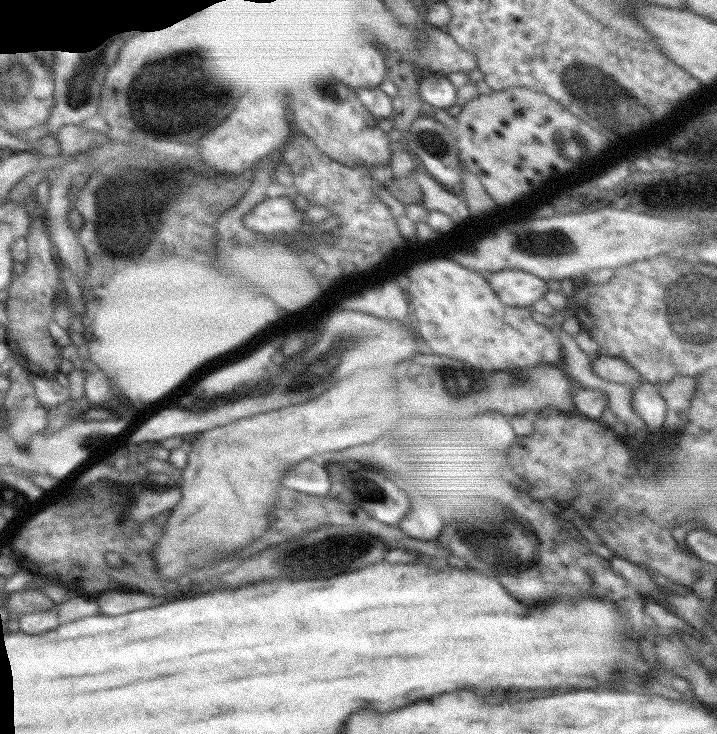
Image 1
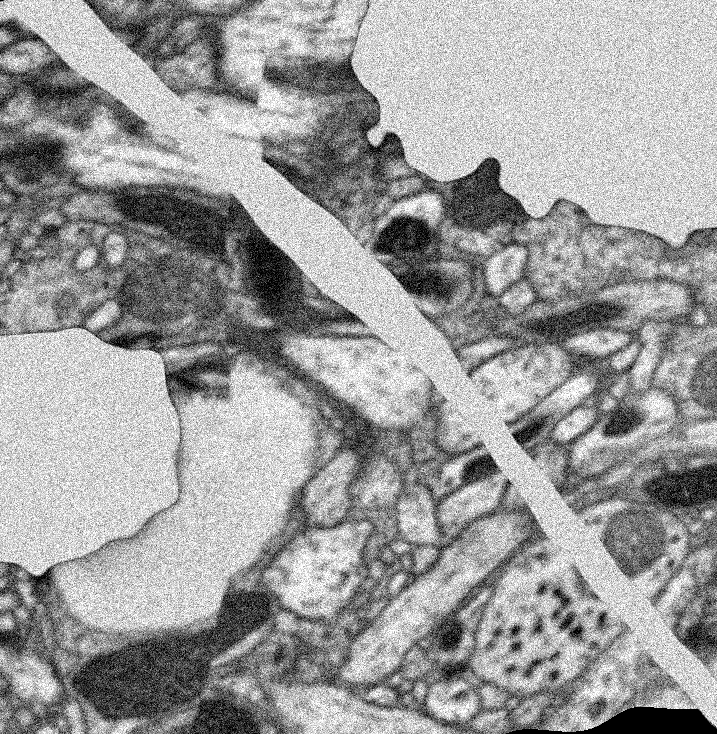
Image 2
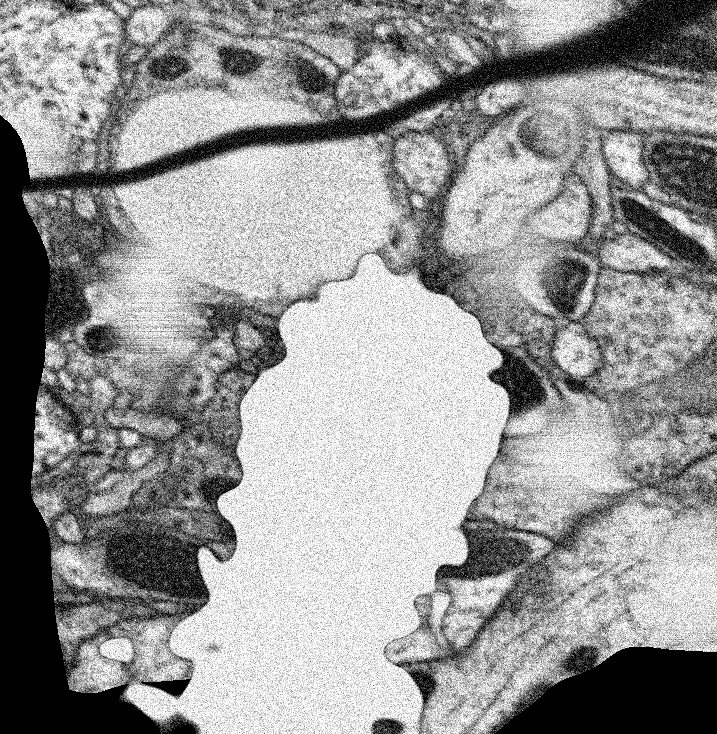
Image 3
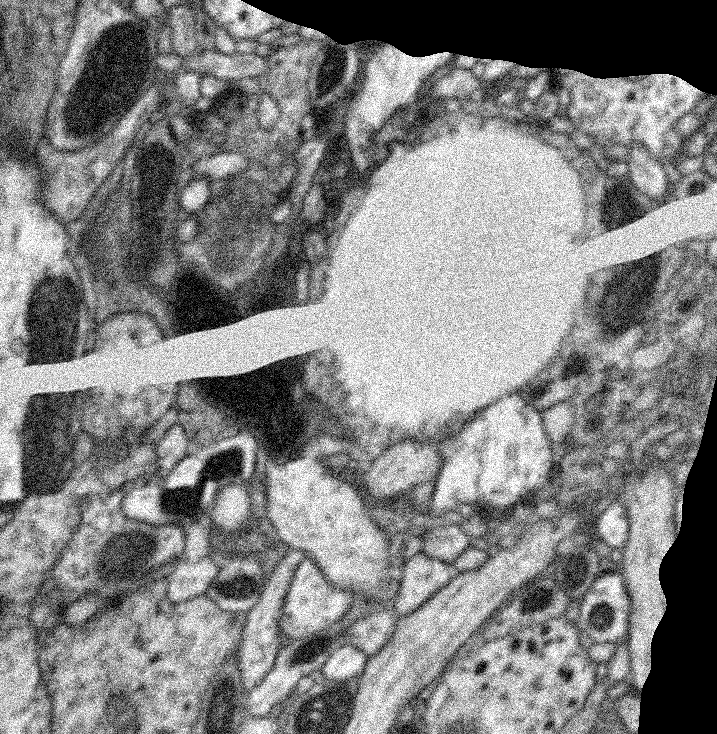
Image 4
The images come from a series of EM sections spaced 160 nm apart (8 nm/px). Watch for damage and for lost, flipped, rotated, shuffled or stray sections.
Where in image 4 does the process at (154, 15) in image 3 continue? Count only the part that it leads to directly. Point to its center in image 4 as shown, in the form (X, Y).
(648, 176)

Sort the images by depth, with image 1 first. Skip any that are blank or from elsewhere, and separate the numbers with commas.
1, 2, 4, 3

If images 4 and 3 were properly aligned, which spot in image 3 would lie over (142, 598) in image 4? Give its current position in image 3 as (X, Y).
(600, 386)

